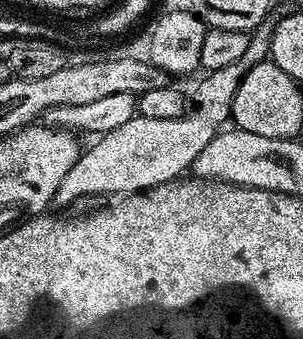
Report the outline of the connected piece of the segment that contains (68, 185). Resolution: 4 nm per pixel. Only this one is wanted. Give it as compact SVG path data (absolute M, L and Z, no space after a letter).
M268 17L255 31L249 32L248 49L244 49L244 57L240 57L240 61L232 61L232 65L227 65L225 69L208 71L201 76L203 79L199 81L198 88L194 91L194 108L191 111L189 108L180 117L163 117L161 121L137 114L132 121L120 125L120 129L112 129L107 135L97 136L93 140L94 147L88 148L87 151L85 148L79 154L76 165L68 169L68 177L60 181L60 189L55 193L53 202L74 203L85 195L114 195L113 197L137 195L138 192L147 191L150 187L159 187L161 183L173 183L175 179L185 176L193 168L196 157L200 157L204 145L208 145L208 141L212 141L212 137L216 137L219 131L231 122L232 101L248 69L252 69L252 65L257 63L267 62L274 25L275 20Z

